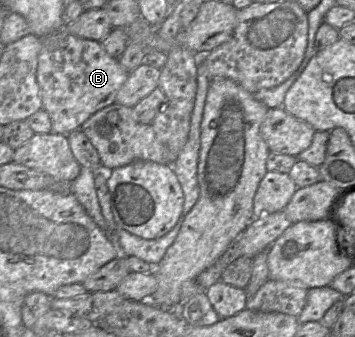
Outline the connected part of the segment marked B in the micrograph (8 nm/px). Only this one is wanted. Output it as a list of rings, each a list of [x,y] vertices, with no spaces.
[[[65,28],[43,37],[42,48],[38,55],[36,78],[40,88],[42,108],[51,119],[51,133],[67,135],[78,130],[97,111],[115,103],[116,96],[129,73],[116,58],[105,51],[99,41],[74,36],[65,31]]]

